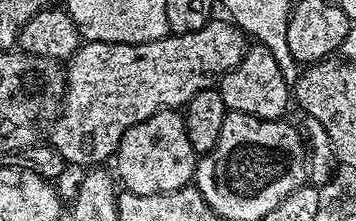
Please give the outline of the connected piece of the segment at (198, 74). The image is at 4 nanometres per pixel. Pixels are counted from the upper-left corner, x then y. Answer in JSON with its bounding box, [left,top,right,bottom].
[48,19,248,166]

